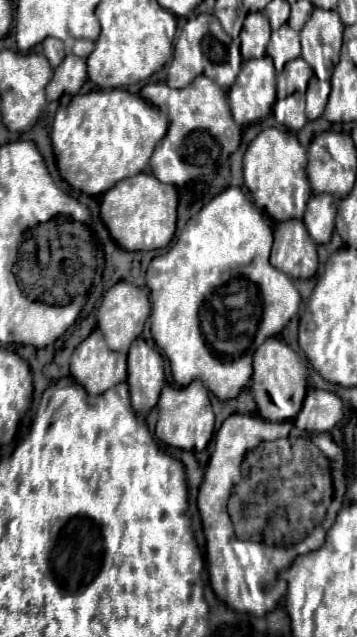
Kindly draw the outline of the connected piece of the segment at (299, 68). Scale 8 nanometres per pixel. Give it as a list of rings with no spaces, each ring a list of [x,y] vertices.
[[[302,57],[288,62],[277,74],[277,98],[283,99],[293,93],[302,95],[306,92],[310,77],[312,77],[312,69]]]

